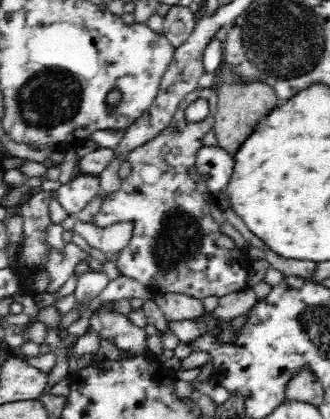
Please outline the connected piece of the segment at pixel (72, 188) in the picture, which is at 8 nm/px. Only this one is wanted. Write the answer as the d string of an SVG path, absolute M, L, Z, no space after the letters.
M78 174L57 190L57 201L68 214L78 214L100 192L99 176Z

